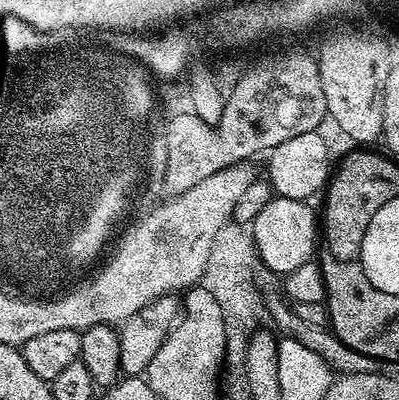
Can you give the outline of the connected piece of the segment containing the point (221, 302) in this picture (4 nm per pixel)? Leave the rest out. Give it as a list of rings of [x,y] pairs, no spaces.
[[[230,222],[218,231],[209,253],[209,261],[199,281],[201,288],[214,295],[215,302],[222,311],[226,359],[231,362],[233,360],[237,366],[243,363],[250,337],[267,318],[261,293],[253,283],[253,266],[257,259],[252,229],[248,225]]]

